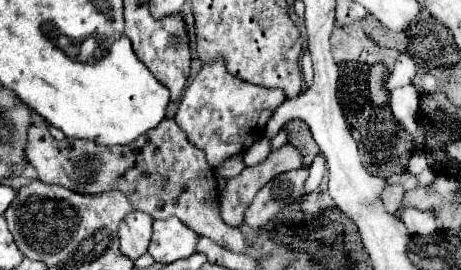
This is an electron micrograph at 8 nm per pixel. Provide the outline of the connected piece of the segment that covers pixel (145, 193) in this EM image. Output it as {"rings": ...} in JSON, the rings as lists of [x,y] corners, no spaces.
{"rings":[[[166,118],[154,130],[126,146],[100,146],[92,140],[64,138],[58,142],[46,122],[34,122],[28,128],[26,160],[36,168],[38,180],[60,184],[80,194],[102,194],[108,190],[122,192],[138,210],[152,218],[180,218],[200,236],[208,236],[232,252],[246,252],[248,244],[238,228],[226,226],[218,210],[218,180],[210,170],[200,148],[192,146],[180,126]]]}

